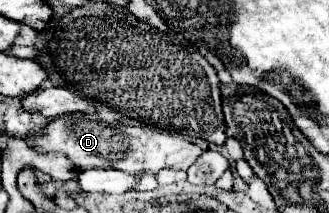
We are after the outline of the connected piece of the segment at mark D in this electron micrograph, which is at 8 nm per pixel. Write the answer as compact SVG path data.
M65 115L57 117L55 121L49 123L49 135L39 135L33 139L33 149L39 153L49 153L49 151L61 151L65 153L77 169L119 169L125 173L159 173L161 169L189 169L197 157L203 153L201 147L197 147L191 141L185 141L181 137L173 135L163 135L157 131L147 131L141 127L131 127L131 125L115 125L115 123L105 123L99 119L91 119L89 115Z

